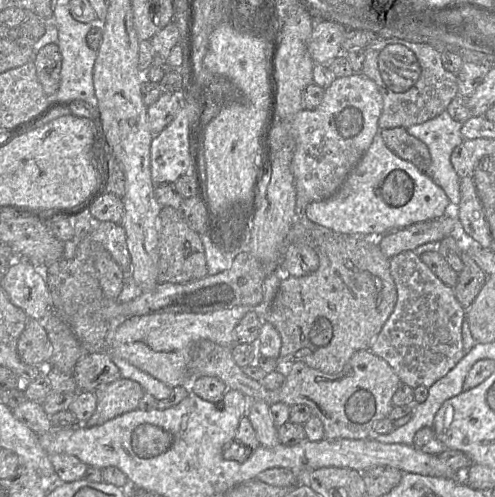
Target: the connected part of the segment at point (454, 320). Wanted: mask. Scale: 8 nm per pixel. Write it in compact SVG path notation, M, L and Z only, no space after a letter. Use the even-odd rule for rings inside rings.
M414 251L402 252L390 261L390 274L397 290L395 308L370 346L370 351L384 359L399 377L400 382L412 389L418 386L429 388L445 376L465 355L462 340L462 323L466 310L456 299L452 287L445 285Z

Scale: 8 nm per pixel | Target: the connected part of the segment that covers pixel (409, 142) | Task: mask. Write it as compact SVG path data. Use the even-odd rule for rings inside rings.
M405 128L383 129L379 133L395 155L430 176L431 155L422 141L409 135Z

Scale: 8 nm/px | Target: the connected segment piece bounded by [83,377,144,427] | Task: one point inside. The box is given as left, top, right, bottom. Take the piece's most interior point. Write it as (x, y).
(123, 395)

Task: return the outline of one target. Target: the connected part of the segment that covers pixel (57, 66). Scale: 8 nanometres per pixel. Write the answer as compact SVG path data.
M47 44L34 54L37 78L49 97L54 97L60 86L62 56L57 44Z

